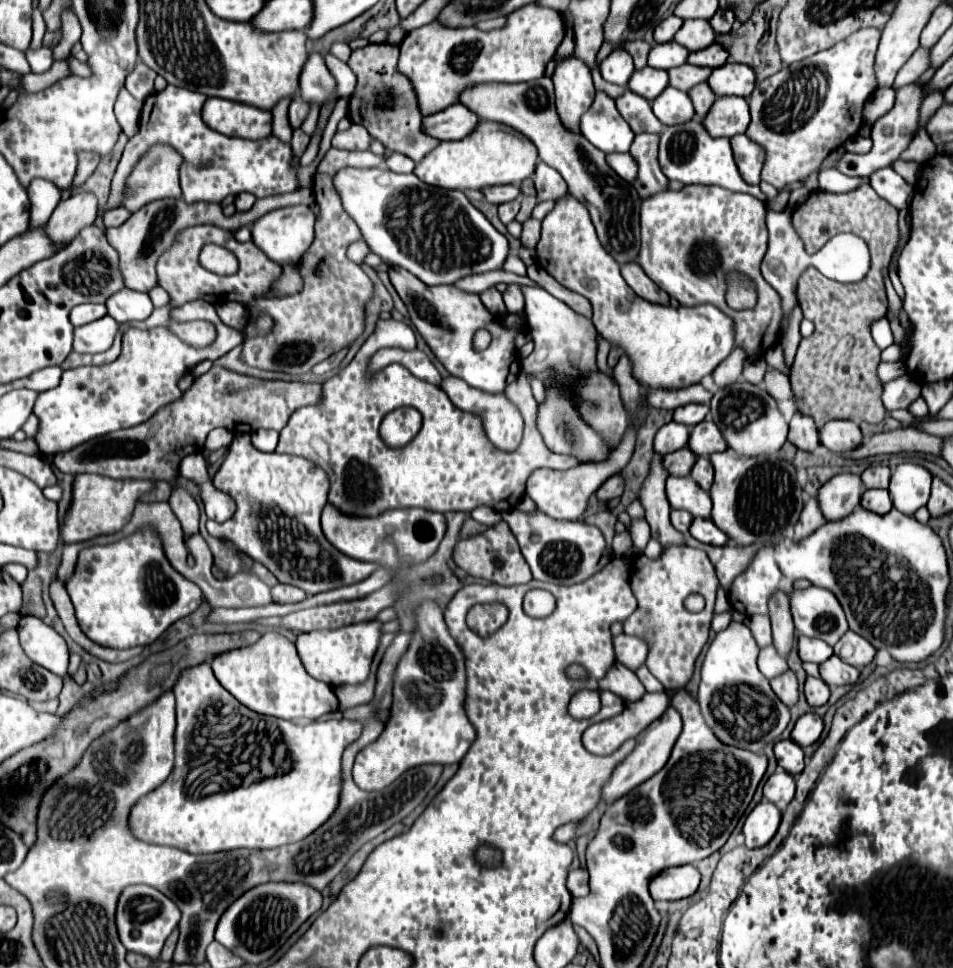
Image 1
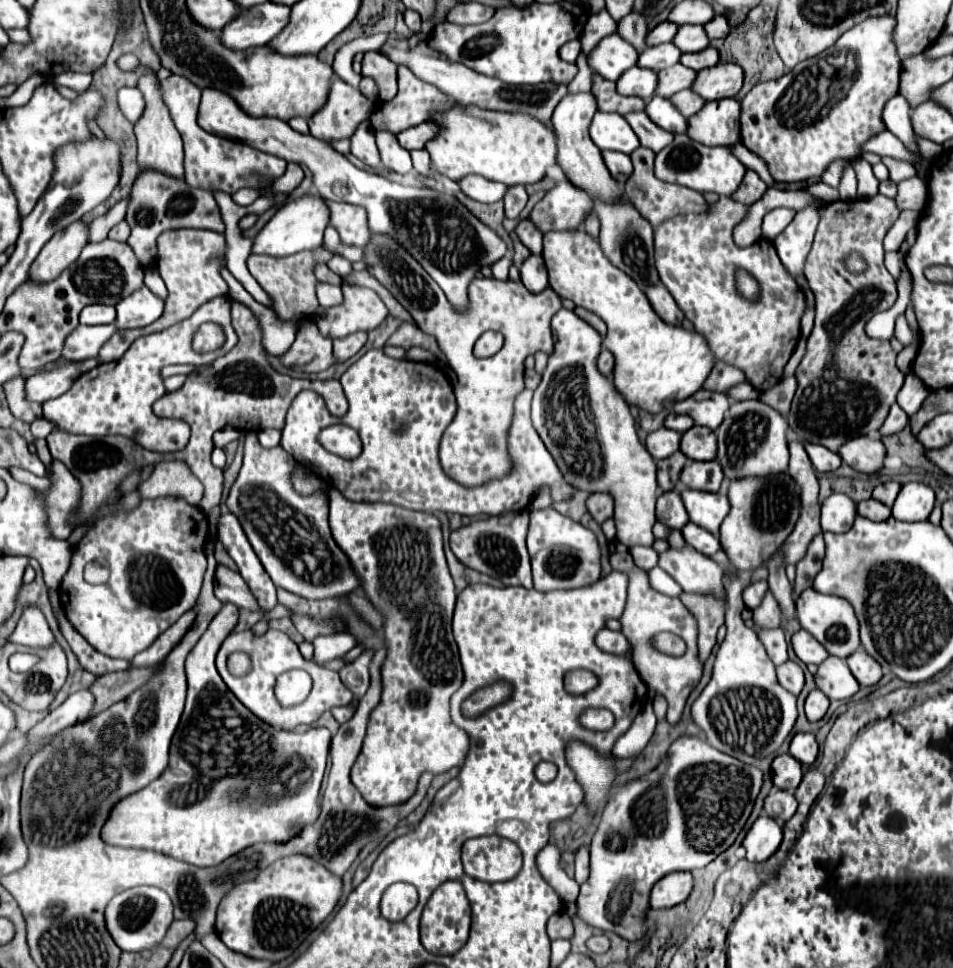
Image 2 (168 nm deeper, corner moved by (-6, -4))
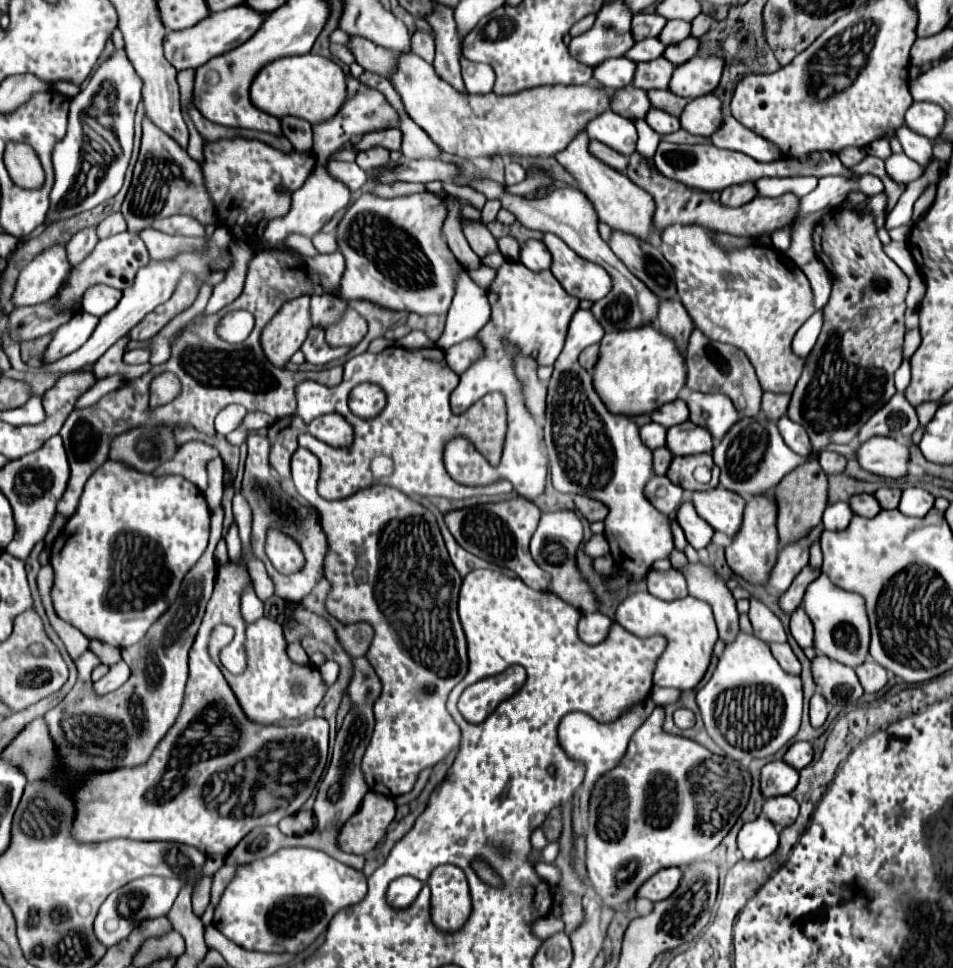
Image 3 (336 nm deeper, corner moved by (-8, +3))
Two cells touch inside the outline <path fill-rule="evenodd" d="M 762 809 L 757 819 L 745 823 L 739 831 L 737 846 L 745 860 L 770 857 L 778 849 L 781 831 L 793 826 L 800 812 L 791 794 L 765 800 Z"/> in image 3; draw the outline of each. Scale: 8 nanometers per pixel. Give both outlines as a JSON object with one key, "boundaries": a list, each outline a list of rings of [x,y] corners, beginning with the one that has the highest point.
{"boundaries":[[[[791,794],[765,800],[762,809],[764,816],[766,816],[779,831],[784,830],[786,827],[793,826],[800,812],[799,804],[791,797]]],[[[764,813],[754,821],[745,823],[739,831],[737,846],[745,860],[761,860],[770,857],[778,849],[781,831]]]]}

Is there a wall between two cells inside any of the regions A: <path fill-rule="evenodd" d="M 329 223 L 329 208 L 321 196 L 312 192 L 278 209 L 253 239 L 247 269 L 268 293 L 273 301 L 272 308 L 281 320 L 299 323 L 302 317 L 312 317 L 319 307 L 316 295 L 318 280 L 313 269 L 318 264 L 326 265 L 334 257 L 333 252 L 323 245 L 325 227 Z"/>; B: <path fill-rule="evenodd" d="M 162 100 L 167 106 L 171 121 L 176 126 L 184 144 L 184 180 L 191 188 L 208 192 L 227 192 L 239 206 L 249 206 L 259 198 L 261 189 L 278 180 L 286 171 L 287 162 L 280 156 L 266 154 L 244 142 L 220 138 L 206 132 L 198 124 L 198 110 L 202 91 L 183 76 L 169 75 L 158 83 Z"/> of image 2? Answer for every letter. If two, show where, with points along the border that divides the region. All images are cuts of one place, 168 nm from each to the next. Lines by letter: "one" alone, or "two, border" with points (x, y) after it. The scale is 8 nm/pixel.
A: two, border (322, 245), (283, 256), (252, 253)
B: two, border (258, 191), (251, 187), (240, 187), (231, 195)

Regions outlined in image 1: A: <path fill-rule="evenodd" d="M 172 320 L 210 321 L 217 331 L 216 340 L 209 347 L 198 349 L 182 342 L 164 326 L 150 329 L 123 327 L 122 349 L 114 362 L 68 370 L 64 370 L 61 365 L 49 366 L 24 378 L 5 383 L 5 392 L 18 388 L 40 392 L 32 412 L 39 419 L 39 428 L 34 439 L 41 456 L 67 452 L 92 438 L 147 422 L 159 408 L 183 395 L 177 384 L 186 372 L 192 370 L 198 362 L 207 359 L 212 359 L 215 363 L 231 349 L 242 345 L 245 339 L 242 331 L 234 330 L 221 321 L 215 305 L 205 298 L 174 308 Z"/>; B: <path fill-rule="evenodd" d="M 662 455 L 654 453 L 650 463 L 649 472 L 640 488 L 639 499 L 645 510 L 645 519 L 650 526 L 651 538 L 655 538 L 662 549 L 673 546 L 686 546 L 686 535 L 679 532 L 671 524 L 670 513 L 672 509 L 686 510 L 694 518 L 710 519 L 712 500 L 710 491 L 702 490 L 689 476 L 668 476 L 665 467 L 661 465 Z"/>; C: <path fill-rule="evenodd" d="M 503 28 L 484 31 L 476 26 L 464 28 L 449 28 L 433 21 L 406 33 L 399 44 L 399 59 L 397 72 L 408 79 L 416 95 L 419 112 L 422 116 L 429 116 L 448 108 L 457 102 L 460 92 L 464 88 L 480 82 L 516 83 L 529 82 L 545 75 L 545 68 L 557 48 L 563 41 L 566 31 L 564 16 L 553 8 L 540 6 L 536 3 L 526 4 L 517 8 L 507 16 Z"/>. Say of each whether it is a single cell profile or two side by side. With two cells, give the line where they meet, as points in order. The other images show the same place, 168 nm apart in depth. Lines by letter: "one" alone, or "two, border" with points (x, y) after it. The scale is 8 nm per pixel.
A: two, border (64, 370), (59, 382), (54, 387), (40, 392)
B: two, border (668, 476), (665, 481), (665, 494), (672, 508)
C: one

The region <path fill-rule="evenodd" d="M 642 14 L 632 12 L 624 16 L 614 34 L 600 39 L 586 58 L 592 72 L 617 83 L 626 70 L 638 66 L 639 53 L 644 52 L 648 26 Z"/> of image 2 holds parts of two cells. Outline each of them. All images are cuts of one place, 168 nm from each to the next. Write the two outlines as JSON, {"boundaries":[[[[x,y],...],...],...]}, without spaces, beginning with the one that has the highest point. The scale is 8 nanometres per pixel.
{"boundaries":[[[[631,11],[618,22],[616,34],[631,44],[638,53],[644,52],[648,48],[646,43],[647,25],[647,19],[642,14]]],[[[616,33],[600,39],[586,58],[592,72],[615,83],[626,70],[638,66],[638,60],[637,50]]]]}

